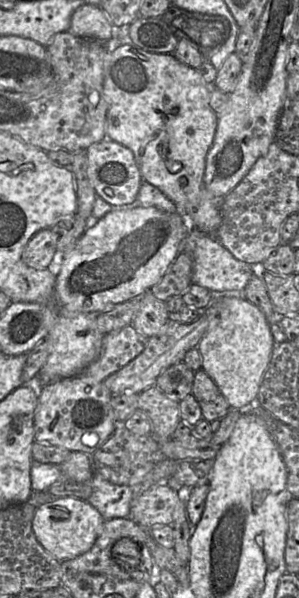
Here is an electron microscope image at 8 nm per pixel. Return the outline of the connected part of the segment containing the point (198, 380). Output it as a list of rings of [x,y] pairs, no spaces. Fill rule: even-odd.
[[[203,370],[195,373],[192,394],[200,404],[203,418],[208,422],[221,420],[231,409],[215,381]]]

